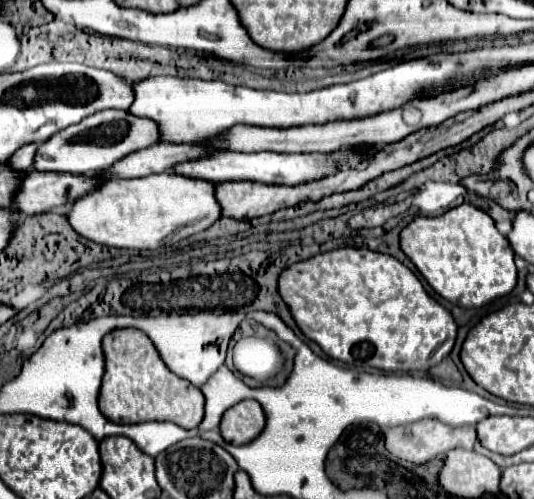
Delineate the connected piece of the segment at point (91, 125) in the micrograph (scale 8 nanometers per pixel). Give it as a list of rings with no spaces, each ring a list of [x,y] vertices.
[[[111,108],[95,112],[93,116],[81,120],[79,124],[73,124],[71,128],[65,128],[63,132],[51,136],[51,140],[39,146],[33,166],[37,170],[53,172],[107,172],[107,168],[111,168],[123,156],[149,148],[159,140],[161,140],[159,124],[155,124],[155,120],[131,116],[125,110]]]

